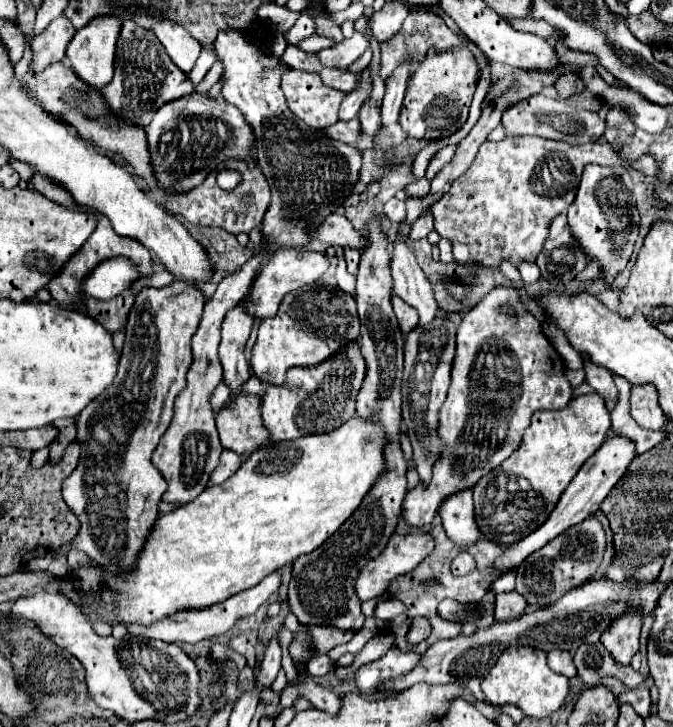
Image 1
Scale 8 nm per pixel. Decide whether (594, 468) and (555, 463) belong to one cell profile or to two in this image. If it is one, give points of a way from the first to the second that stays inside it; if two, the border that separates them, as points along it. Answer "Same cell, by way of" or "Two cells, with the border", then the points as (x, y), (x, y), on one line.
Two cells, with the border (549, 518), (559, 499), (561, 499), (561, 495), (564, 495), (565, 489), (572, 483), (573, 477), (592, 458), (593, 453), (601, 447), (610, 432)

